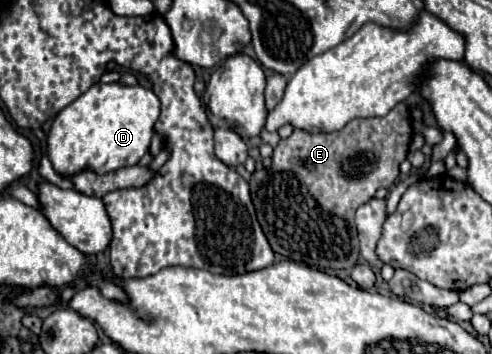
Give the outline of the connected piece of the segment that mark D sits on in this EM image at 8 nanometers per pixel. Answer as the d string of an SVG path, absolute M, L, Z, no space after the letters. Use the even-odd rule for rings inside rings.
M119 82L93 84L53 120L47 138L49 160L61 176L71 176L83 168L105 174L123 166L133 166L149 152L159 110L161 102L151 88L139 84L123 86Z

